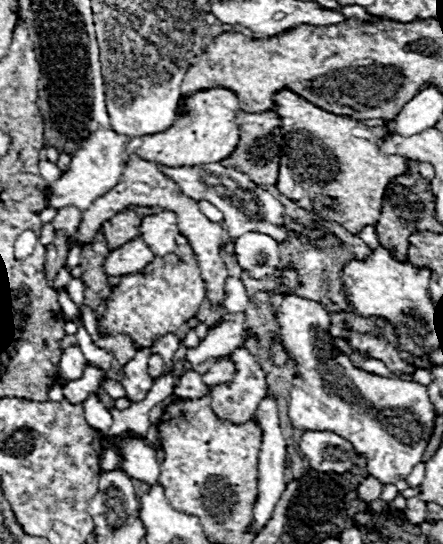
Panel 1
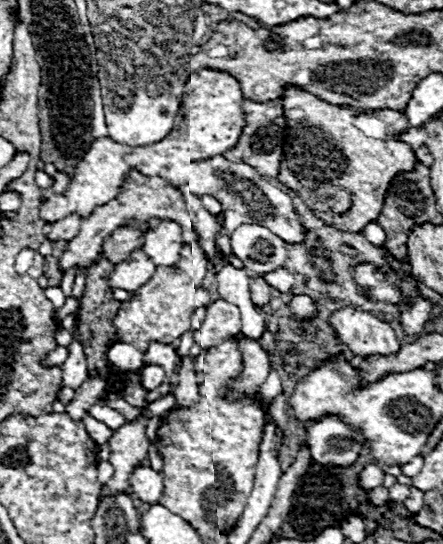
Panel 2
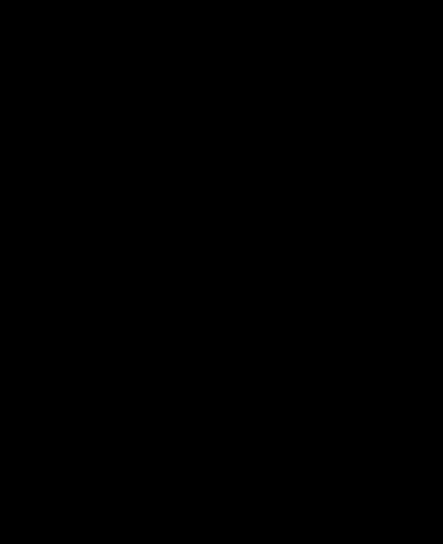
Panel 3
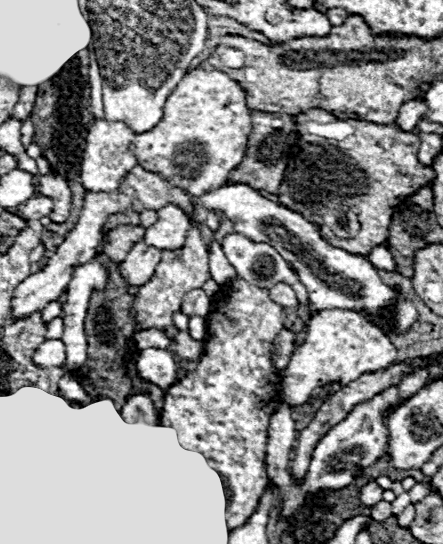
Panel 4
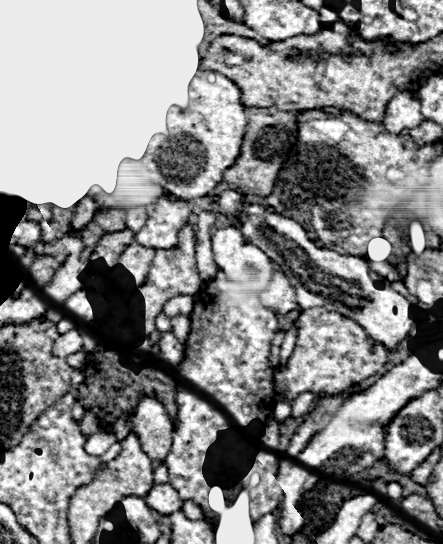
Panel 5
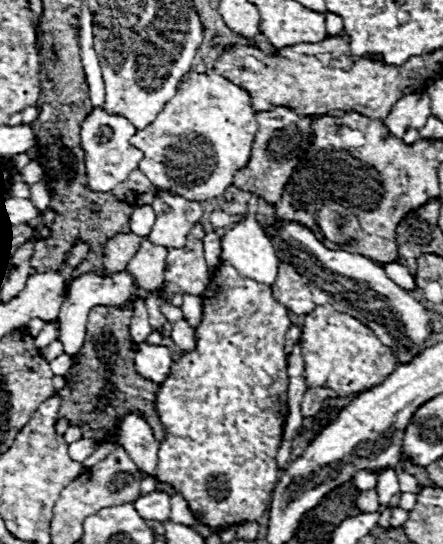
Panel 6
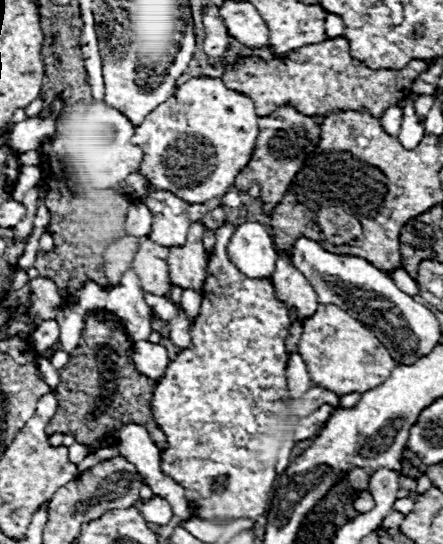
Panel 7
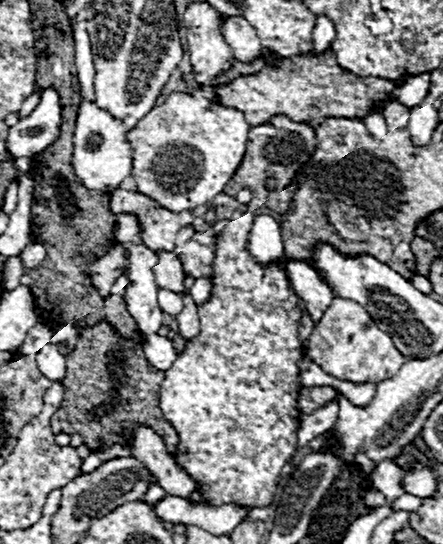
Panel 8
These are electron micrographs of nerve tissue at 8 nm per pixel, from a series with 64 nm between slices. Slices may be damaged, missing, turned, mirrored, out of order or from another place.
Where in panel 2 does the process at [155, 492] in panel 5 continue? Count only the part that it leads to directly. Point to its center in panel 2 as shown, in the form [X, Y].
[147, 484]

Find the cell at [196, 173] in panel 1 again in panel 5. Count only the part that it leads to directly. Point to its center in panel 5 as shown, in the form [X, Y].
[324, 279]

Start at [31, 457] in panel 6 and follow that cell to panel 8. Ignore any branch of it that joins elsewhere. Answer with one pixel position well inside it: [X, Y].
[14, 497]

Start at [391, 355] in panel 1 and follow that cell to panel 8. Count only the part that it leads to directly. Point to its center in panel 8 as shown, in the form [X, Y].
[345, 344]

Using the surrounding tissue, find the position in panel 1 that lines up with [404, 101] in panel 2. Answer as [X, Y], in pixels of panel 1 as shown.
[404, 112]

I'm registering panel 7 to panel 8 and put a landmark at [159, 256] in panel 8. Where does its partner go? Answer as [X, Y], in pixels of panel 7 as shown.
[169, 250]

